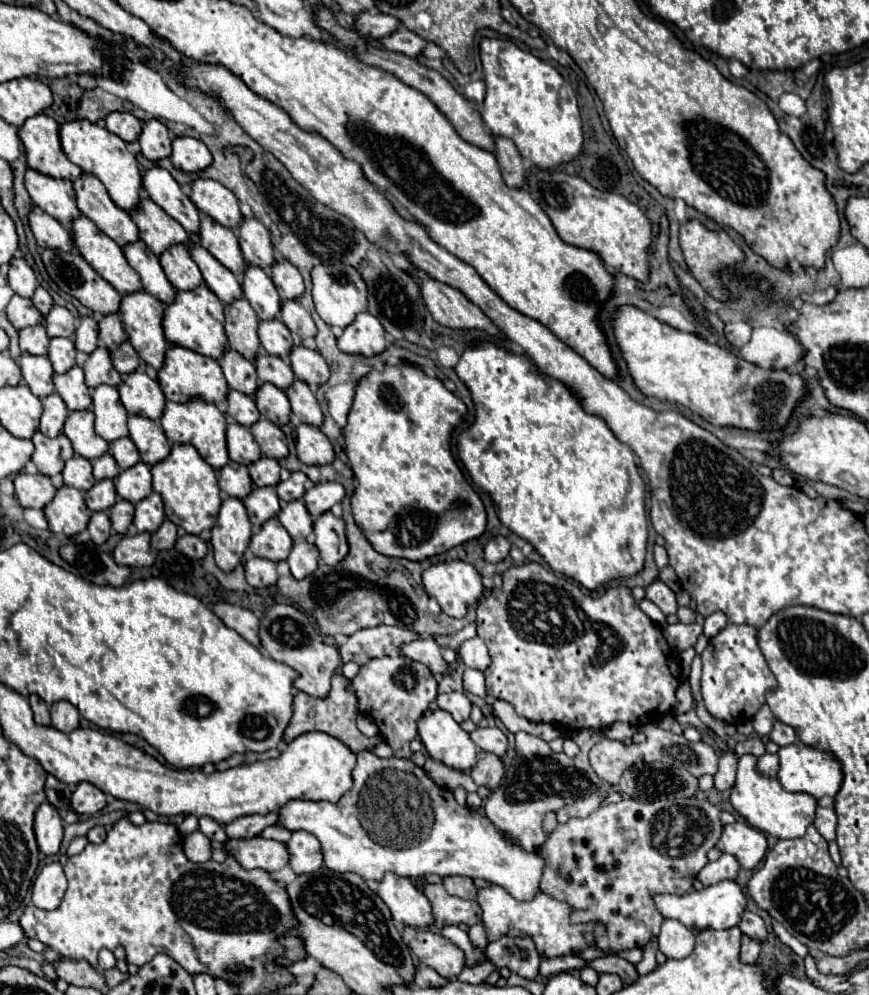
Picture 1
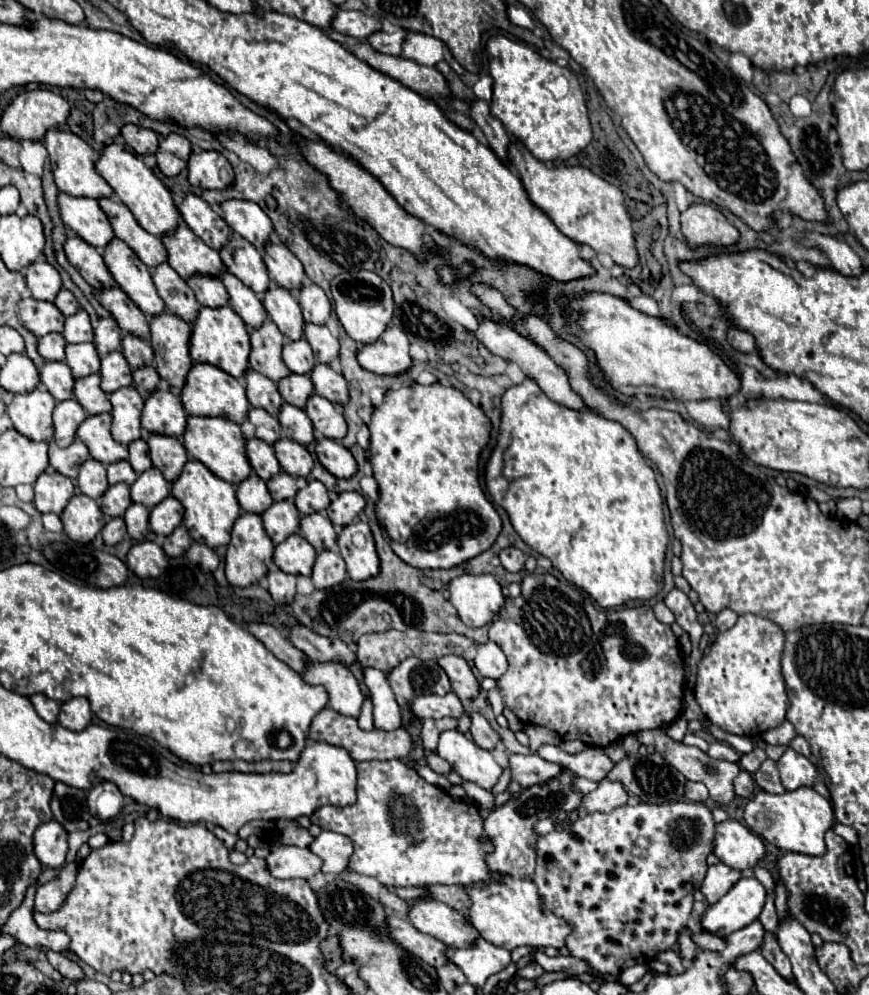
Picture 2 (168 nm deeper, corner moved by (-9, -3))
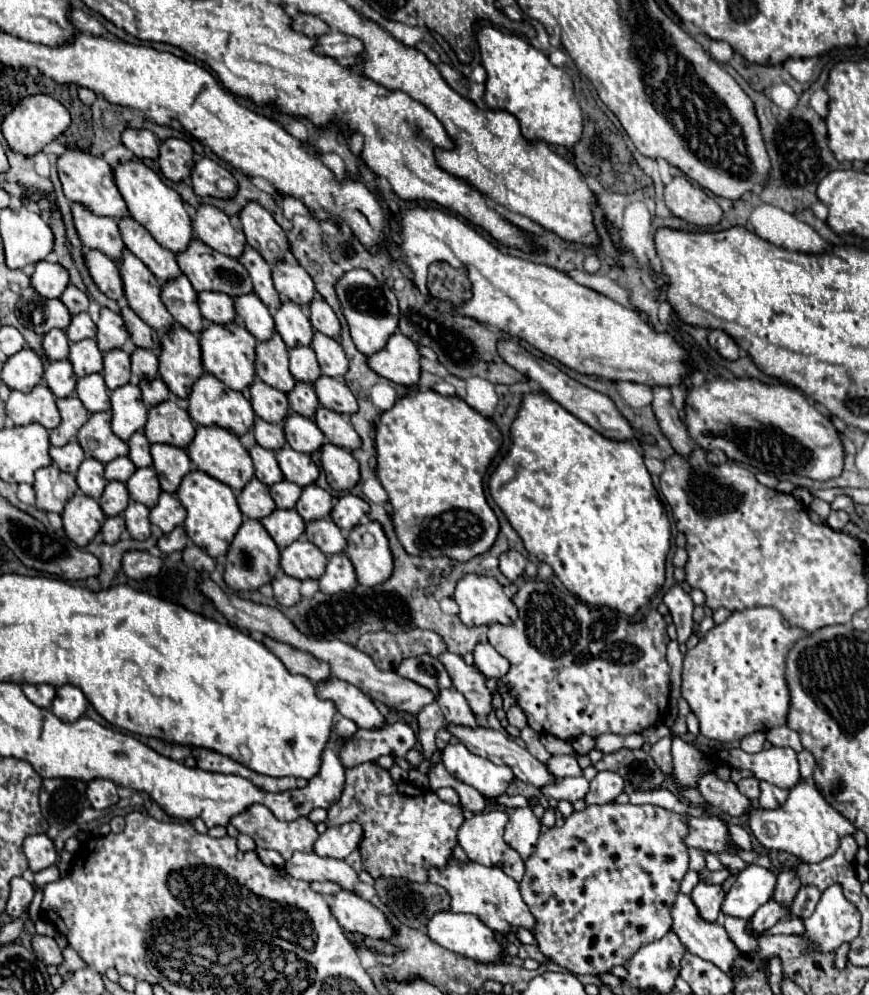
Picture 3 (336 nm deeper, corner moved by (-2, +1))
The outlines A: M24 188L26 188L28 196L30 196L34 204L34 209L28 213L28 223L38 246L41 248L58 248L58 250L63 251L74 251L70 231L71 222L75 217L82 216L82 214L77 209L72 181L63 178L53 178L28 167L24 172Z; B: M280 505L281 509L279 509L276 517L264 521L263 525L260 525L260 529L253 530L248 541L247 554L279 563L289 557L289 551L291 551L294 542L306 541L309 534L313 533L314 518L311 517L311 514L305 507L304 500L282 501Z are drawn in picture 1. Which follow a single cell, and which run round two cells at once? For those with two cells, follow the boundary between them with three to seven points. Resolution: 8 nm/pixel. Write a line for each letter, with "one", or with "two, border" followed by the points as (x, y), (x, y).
A: two, border (34, 207), (36, 206), (45, 211), (69, 229)
B: two, border (276, 516), (284, 529), (294, 541)

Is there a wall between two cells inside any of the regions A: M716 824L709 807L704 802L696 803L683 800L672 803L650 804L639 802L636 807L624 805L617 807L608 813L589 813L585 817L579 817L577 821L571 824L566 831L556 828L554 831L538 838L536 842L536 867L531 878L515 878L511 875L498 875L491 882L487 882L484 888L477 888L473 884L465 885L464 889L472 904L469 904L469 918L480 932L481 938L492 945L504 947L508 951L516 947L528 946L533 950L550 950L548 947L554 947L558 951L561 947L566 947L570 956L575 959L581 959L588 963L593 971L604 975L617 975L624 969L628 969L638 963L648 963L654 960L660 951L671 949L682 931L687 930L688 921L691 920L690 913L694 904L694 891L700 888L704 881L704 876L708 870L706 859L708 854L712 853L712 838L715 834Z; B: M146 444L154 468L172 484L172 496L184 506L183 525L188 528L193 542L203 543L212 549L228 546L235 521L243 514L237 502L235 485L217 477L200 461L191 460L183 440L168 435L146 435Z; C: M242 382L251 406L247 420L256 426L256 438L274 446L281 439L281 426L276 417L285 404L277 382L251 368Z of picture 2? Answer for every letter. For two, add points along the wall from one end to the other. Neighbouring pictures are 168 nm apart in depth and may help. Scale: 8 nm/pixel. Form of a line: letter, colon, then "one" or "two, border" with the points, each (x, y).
A: two, border (531, 878), (537, 888), (540, 905), (561, 918), (571, 929), (565, 937), (565, 946)
B: two, border (189, 458), (183, 465), (179, 475), (170, 483)
C: two, border (251, 408), (263, 408), (275, 417)

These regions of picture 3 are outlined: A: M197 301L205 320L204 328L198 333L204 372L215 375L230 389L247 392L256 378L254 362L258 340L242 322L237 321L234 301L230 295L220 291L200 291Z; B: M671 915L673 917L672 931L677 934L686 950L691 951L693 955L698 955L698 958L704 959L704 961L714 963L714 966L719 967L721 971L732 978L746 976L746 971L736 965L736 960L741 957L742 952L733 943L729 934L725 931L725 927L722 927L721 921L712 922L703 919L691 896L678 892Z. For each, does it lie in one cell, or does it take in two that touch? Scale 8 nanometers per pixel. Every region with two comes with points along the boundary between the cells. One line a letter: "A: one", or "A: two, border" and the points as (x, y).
A: two, border (236, 320), (225, 322), (222, 325), (217, 322), (205, 323)
B: one

